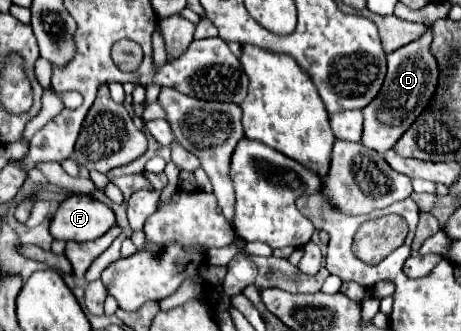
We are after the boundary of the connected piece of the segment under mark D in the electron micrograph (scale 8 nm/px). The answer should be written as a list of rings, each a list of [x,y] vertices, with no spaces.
[[[432,24],[418,40],[388,54],[388,74],[382,84],[382,90],[374,98],[374,102],[370,102],[362,110],[364,112],[362,144],[366,148],[376,150],[380,154],[384,154],[384,150],[390,150],[430,104],[438,86],[438,76],[440,76],[436,58],[430,52],[430,44],[432,44]]]

